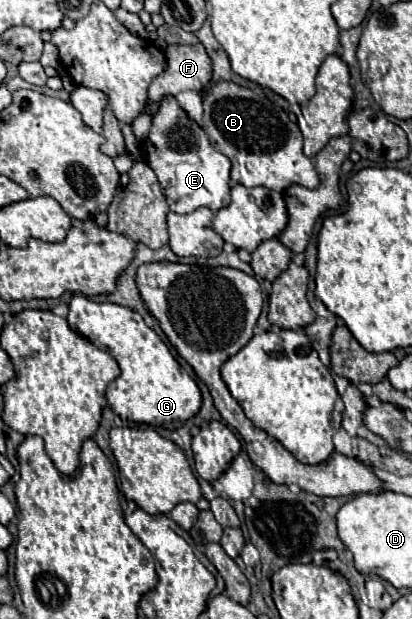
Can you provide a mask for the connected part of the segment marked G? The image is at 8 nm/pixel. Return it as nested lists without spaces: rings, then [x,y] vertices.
[[[74,295],[66,319],[74,331],[118,361],[122,373],[106,387],[108,405],[116,415],[134,423],[178,429],[198,413],[202,393],[196,381],[174,359],[168,345],[144,323],[140,313],[116,303],[96,303],[84,295]]]

